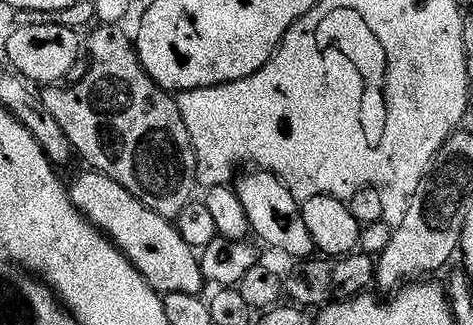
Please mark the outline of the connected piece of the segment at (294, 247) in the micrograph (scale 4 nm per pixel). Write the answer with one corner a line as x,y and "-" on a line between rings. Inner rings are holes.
253,169
250,172
250,175
242,174
236,180
235,190
243,209
246,210
252,234
254,236
257,234
267,246
274,247
285,255
312,256
315,251
313,238
311,233
307,233
307,225
303,225
298,199
272,171

